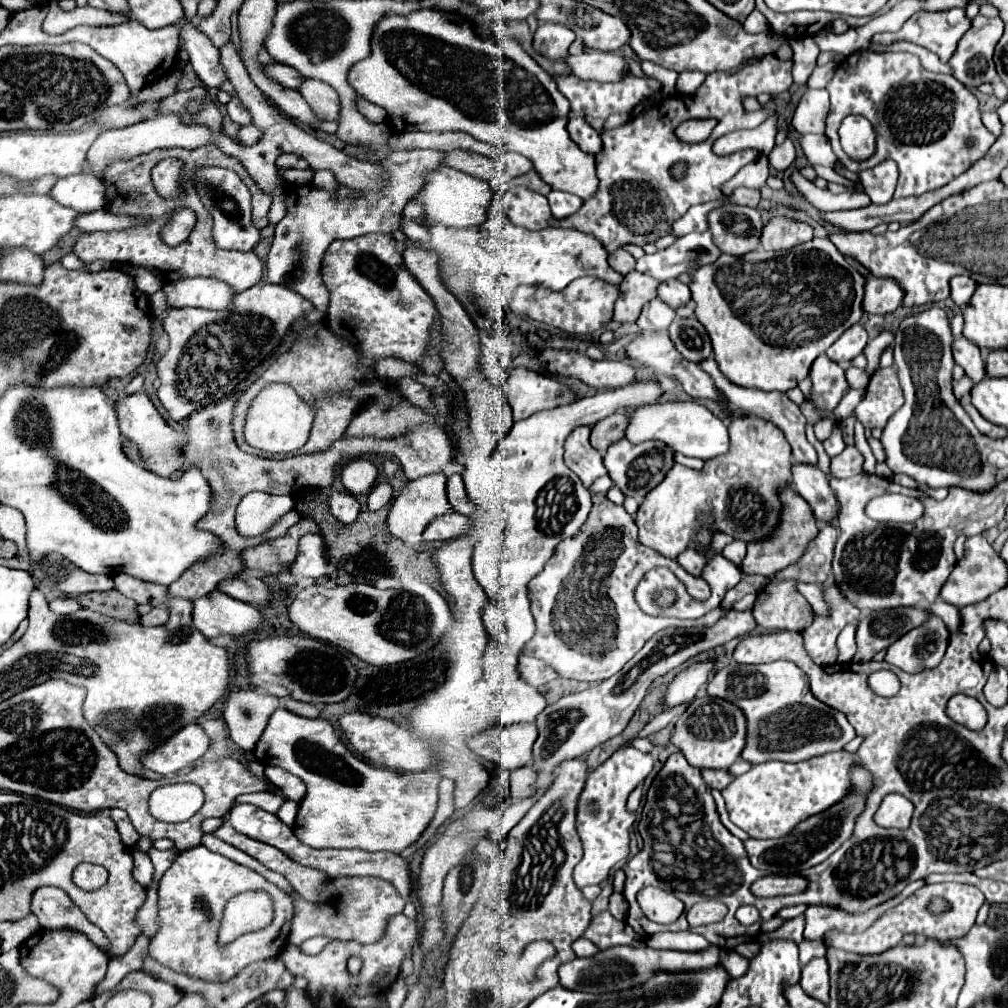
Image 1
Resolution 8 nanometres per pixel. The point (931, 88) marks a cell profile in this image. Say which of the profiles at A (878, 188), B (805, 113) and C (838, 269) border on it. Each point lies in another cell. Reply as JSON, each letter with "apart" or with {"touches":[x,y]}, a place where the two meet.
{"A":{"touches":[897,170]},"B":{"touches":[829,105]},"C":"apart"}

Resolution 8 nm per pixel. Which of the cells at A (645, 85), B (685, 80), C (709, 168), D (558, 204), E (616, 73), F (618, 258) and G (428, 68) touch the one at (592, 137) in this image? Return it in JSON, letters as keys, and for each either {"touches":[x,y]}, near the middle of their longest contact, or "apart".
{"A":{"touches":[579,114]},"B":"apart","C":{"touches":[602,144]},"D":"apart","E":"apart","F":"apart","G":{"touches":[574,140]}}

